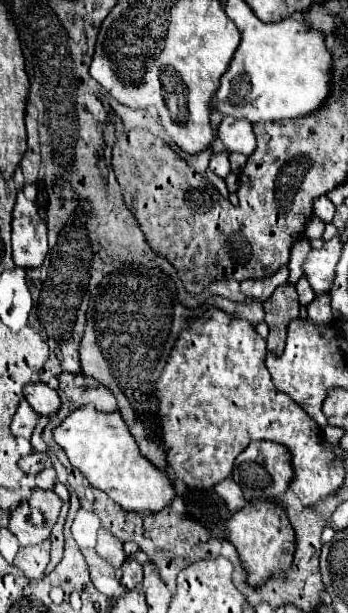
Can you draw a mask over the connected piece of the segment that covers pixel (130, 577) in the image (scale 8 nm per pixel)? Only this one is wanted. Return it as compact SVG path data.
M128 557L126 563L122 565L122 585L126 589L142 587L142 565L134 557Z

